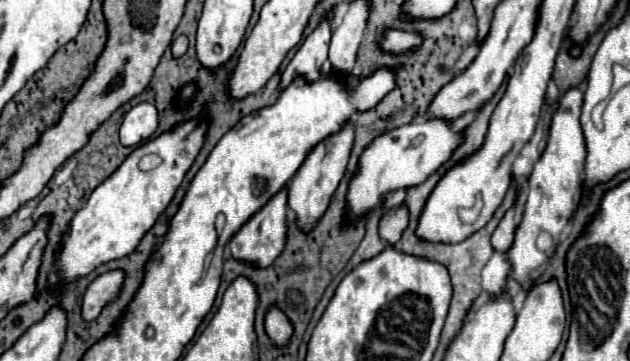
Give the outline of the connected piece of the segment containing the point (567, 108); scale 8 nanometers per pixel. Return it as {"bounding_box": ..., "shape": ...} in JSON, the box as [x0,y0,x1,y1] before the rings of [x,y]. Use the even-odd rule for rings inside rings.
{"bounding_box":[508,86,586,284],"shape":[[[572,86],[566,94],[560,96],[558,108],[552,114],[548,140],[542,156],[534,164],[534,170],[528,178],[528,194],[526,194],[526,206],[522,222],[516,230],[516,238],[512,248],[508,250],[510,256],[510,278],[524,284],[530,280],[530,274],[548,262],[548,258],[554,254],[554,248],[560,242],[562,230],[572,218],[574,212],[574,196],[580,192],[582,178],[580,172],[584,172],[584,158],[586,158],[586,146],[584,146],[584,134],[580,128],[580,110],[584,100],[584,88]],[[542,232],[548,232],[554,240],[554,246],[546,252],[538,250],[536,240]]]}

